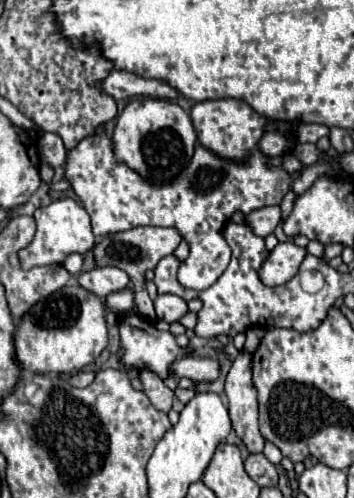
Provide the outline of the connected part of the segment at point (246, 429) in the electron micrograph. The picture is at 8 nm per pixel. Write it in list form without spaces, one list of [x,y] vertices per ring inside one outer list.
[[[240,351],[226,377],[226,399],[236,435],[250,453],[262,453],[264,437],[258,431],[258,401],[250,369],[250,353]]]

